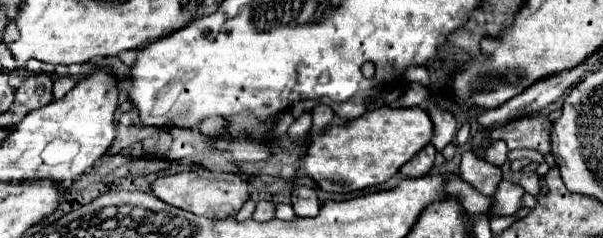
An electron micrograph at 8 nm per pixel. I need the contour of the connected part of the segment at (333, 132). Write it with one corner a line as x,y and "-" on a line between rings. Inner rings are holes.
378,107
352,123
314,123
312,141
298,175
312,177
322,189
346,193
388,181
406,161
420,153
434,135
434,123
420,107

